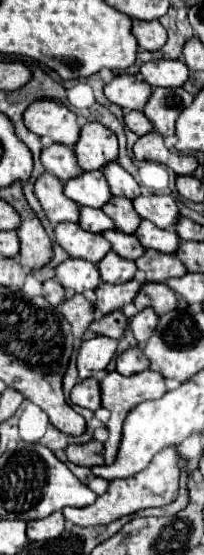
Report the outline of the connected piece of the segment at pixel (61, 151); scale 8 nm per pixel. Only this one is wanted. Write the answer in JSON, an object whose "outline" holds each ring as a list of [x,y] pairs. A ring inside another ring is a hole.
{"outline":[[[53,143],[53,145],[45,147],[43,153],[41,153],[41,161],[43,161],[45,171],[53,173],[61,181],[75,177],[77,173],[83,173],[77,167],[77,157],[75,157],[73,147],[67,147],[67,145],[61,145],[61,143]]]}

